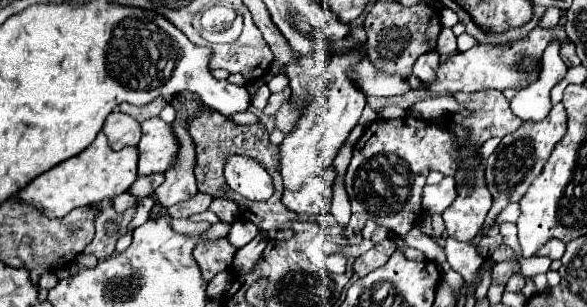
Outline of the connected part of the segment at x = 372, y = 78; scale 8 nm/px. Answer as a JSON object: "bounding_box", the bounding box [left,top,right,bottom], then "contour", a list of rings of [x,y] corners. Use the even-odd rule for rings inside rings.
{"bounding_box":[352,54,410,96],"contour":[[[364,54],[364,62],[360,62],[360,66],[352,72],[352,78],[356,78],[356,84],[368,96],[398,96],[410,90],[408,80],[402,80],[396,74],[382,74],[374,70],[366,54]]]}

